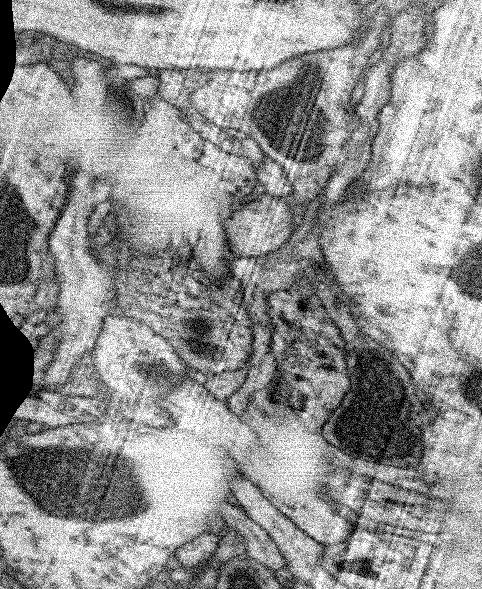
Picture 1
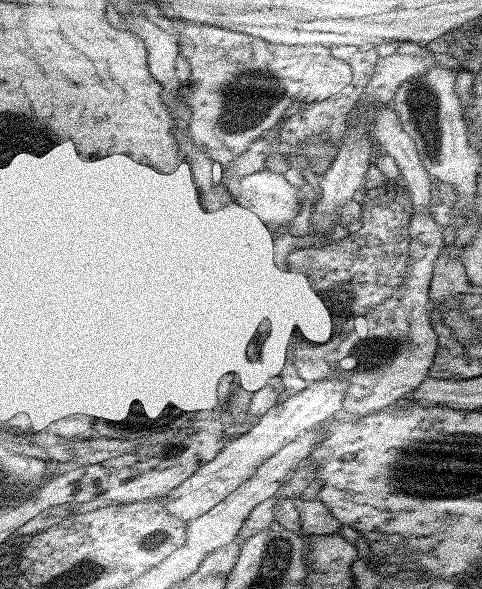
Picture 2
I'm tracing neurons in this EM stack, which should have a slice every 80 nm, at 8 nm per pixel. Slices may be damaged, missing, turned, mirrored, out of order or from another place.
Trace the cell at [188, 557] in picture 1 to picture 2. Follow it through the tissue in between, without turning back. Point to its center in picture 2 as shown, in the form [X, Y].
[317, 519]

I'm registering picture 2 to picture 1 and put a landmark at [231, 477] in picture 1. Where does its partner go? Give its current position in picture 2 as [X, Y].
[293, 453]

